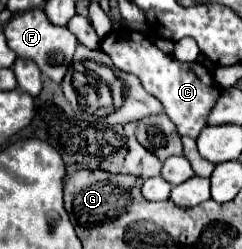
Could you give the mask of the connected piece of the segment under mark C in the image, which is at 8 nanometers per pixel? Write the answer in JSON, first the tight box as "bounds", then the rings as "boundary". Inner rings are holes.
{"bounds":[100,28,222,138],"boundary":[[[118,28],[112,30],[100,44],[100,48],[112,58],[112,64],[124,72],[136,74],[144,86],[144,90],[152,96],[156,96],[168,114],[168,118],[176,124],[180,136],[198,138],[202,128],[206,126],[206,116],[210,108],[214,106],[216,98],[220,96],[222,88],[214,82],[214,76],[204,64],[192,62],[182,64],[176,62],[176,58],[160,52],[150,38],[146,38],[142,32],[130,30],[130,28]]]}

